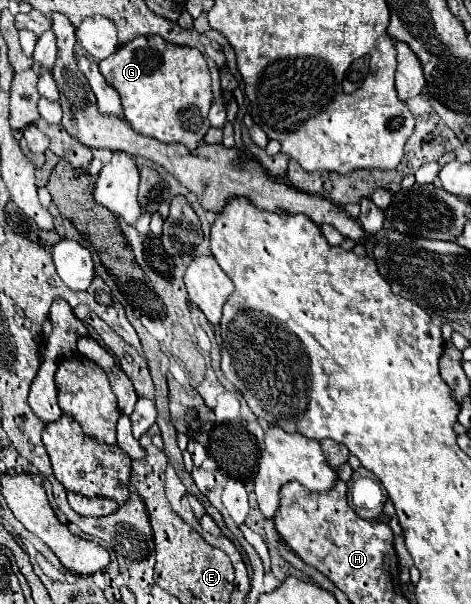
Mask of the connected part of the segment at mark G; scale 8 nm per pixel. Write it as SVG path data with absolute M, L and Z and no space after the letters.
M138 36L132 42L120 46L112 56L100 62L100 74L106 82L116 88L122 98L122 108L128 118L128 124L146 136L152 136L160 142L178 142L184 144L188 150L194 150L204 134L210 128L208 110L212 104L212 90L210 90L210 72L206 66L204 56L200 50L190 46L174 46L164 42L160 36Z

